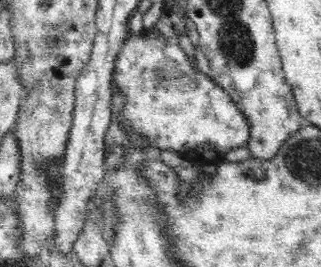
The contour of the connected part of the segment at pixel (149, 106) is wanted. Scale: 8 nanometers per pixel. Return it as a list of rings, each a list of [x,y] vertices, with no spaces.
[[[143,30],[137,37],[128,36],[115,60],[113,109],[117,113],[115,120],[123,125],[123,130],[145,136],[152,142],[152,147],[161,152],[174,151],[200,167],[208,163],[218,165],[226,160],[225,156],[231,150],[248,147],[250,127],[242,109],[238,108],[231,96],[214,82],[210,74],[196,69],[196,59],[190,59],[178,41],[164,41],[162,35],[146,37],[146,31]]]

